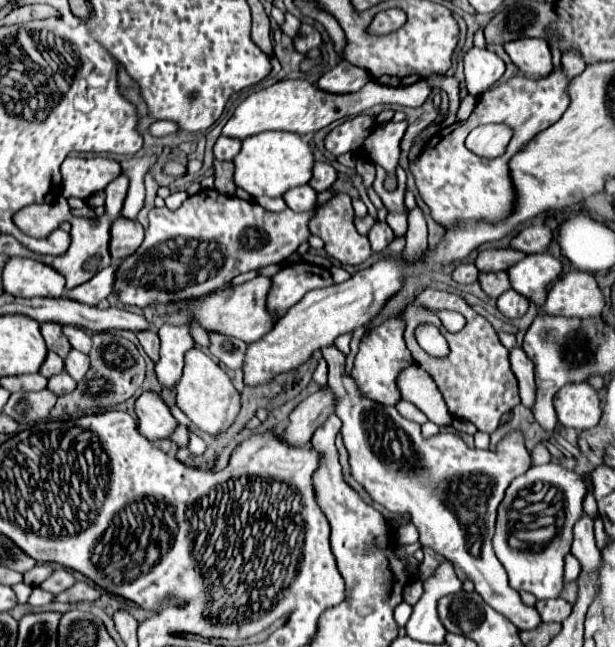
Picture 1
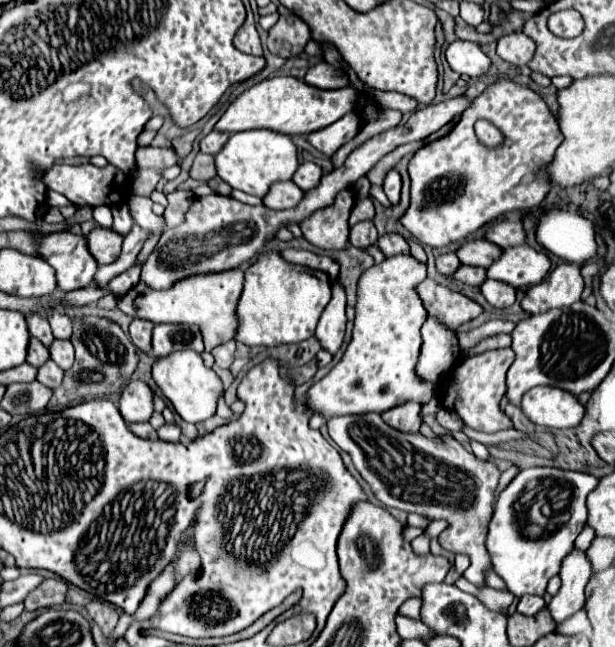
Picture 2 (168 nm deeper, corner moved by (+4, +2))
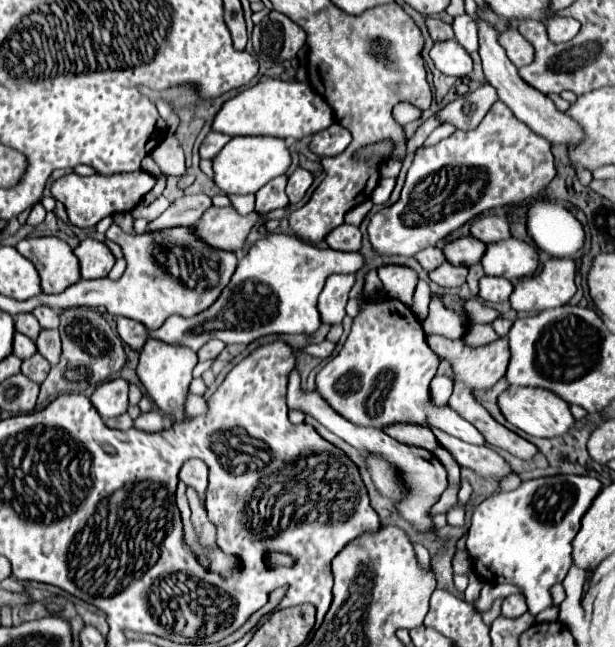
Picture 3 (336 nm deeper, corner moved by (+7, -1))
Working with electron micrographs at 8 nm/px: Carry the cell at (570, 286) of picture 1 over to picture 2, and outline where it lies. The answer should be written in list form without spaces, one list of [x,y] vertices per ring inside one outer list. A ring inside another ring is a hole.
[[[575,263],[557,265],[541,283],[527,289],[521,307],[529,315],[537,315],[581,301],[583,277],[579,269]]]

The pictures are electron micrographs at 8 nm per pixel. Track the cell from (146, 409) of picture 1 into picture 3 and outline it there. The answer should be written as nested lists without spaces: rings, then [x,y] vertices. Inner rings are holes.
[[[122,378],[104,382],[96,386],[96,390],[90,394],[90,400],[102,418],[120,416],[128,408],[128,382]]]

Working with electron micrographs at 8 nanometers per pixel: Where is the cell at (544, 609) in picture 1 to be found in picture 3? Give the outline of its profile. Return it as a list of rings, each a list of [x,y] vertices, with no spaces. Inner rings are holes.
[[[514,594],[514,596],[506,596],[502,602],[502,616],[506,618],[518,618],[526,612],[526,600],[522,594]]]

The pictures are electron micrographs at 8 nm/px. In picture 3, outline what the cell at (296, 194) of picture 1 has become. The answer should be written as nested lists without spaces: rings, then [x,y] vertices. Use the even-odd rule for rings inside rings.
[[[278,176],[276,180],[270,180],[256,192],[256,212],[272,212],[276,208],[288,206],[288,196],[284,192],[288,176]]]

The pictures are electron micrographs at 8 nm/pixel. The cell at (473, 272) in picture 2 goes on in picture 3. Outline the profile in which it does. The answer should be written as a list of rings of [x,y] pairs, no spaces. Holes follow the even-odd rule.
[[[444,262],[444,264],[440,264],[440,268],[434,268],[432,272],[428,272],[428,278],[432,282],[436,282],[438,286],[458,288],[466,282],[466,274],[468,274],[466,266],[454,266],[450,262]]]

